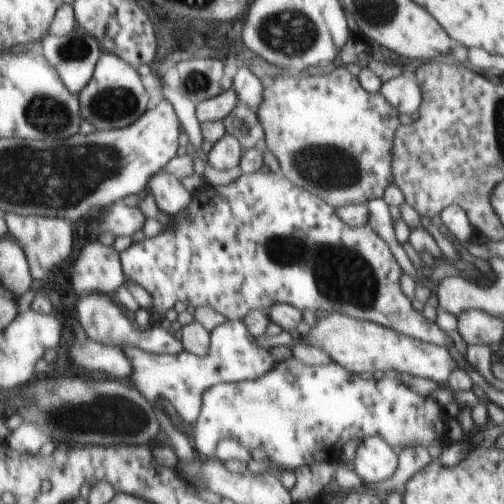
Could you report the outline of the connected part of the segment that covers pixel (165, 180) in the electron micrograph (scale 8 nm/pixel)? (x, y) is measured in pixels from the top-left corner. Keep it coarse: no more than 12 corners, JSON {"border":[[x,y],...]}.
{"border":[[171,174],[149,178],[159,212],[174,217],[188,208],[189,194]]}

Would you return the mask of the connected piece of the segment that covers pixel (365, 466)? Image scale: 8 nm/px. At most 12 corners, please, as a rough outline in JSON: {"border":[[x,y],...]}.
{"border":[[378,436],[362,438],[353,470],[368,486],[395,472],[397,454]]}

